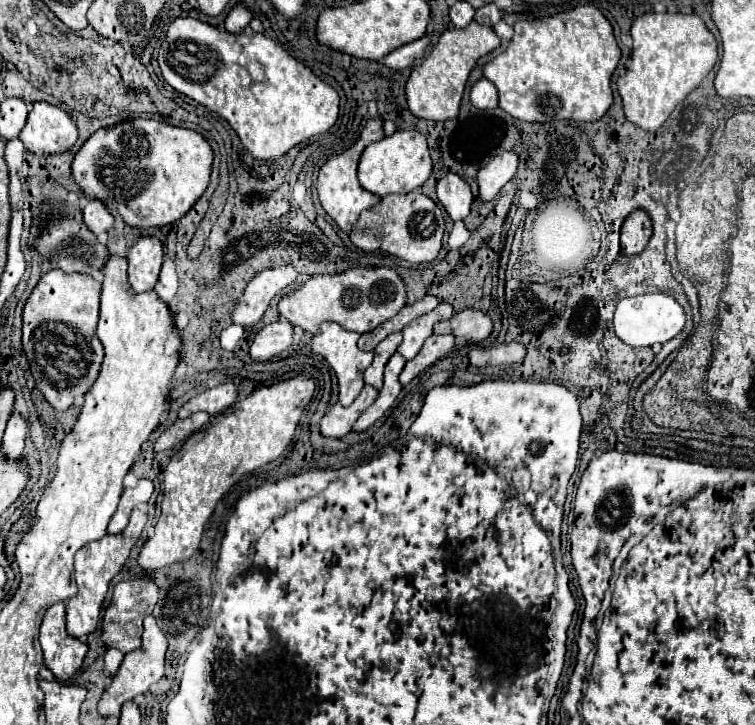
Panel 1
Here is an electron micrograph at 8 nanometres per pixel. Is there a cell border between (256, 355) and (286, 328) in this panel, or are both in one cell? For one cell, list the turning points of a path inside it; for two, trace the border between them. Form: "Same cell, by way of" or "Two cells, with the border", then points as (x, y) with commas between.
Same cell, by way of (280, 338)

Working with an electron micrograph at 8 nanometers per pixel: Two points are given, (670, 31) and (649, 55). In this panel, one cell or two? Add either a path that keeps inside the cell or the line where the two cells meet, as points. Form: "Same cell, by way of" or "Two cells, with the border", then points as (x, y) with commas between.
Same cell, by way of (657, 42)

